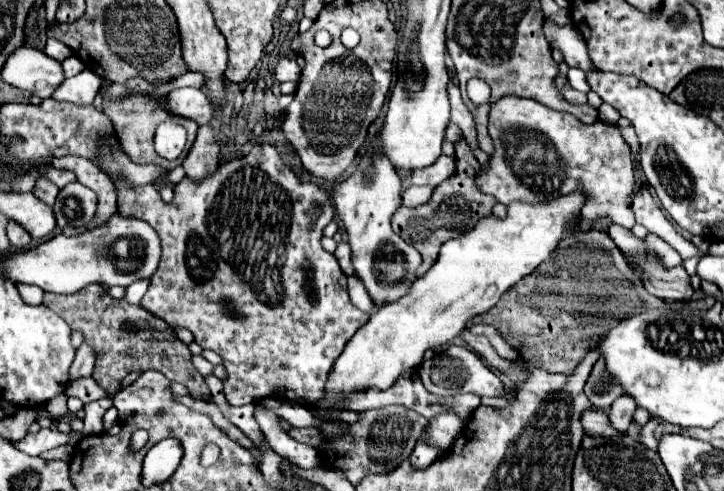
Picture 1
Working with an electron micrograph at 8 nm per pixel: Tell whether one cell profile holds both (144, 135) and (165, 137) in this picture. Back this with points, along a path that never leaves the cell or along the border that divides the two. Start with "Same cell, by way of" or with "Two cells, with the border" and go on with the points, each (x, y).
Two cells, with the border (172, 117), (160, 123), (160, 126), (156, 129), (154, 135), (155, 150), (158, 155), (169, 160), (174, 160), (181, 156)

